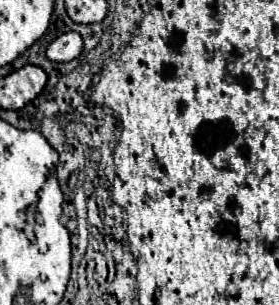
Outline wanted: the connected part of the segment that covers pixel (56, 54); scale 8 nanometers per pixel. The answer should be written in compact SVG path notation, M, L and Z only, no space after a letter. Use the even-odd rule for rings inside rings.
M67 32L55 38L47 48L47 58L53 62L71 62L83 50L83 38L77 32Z

